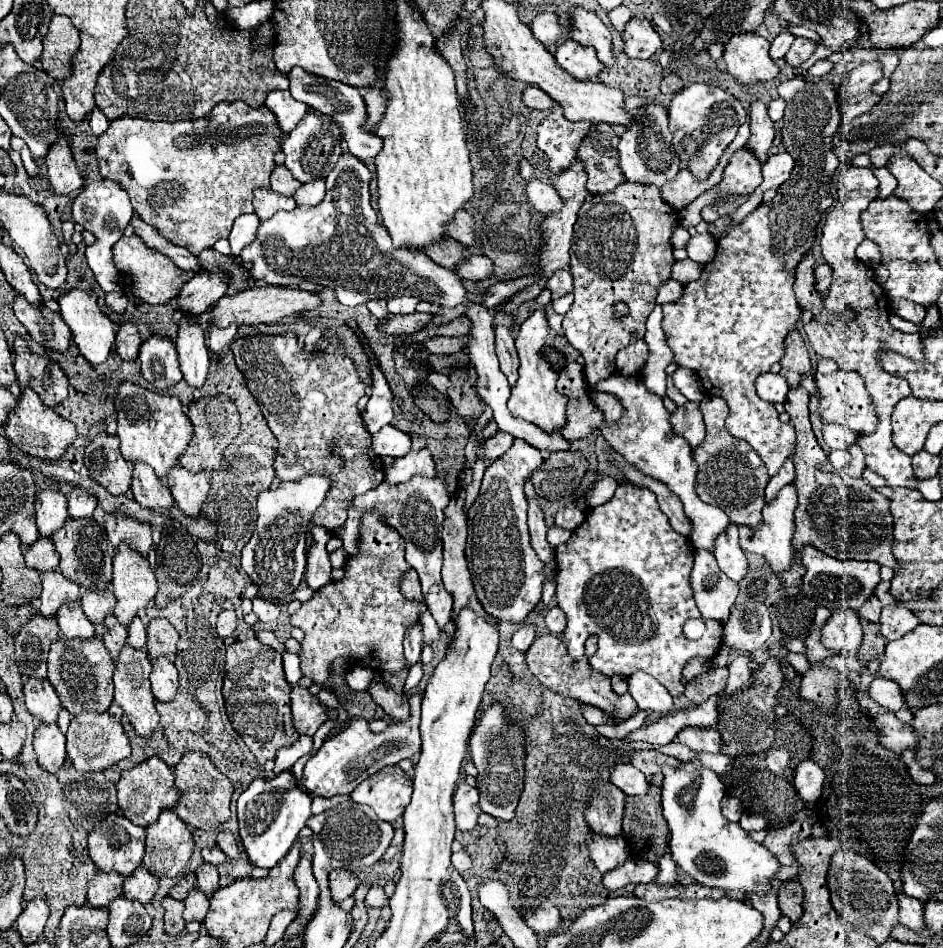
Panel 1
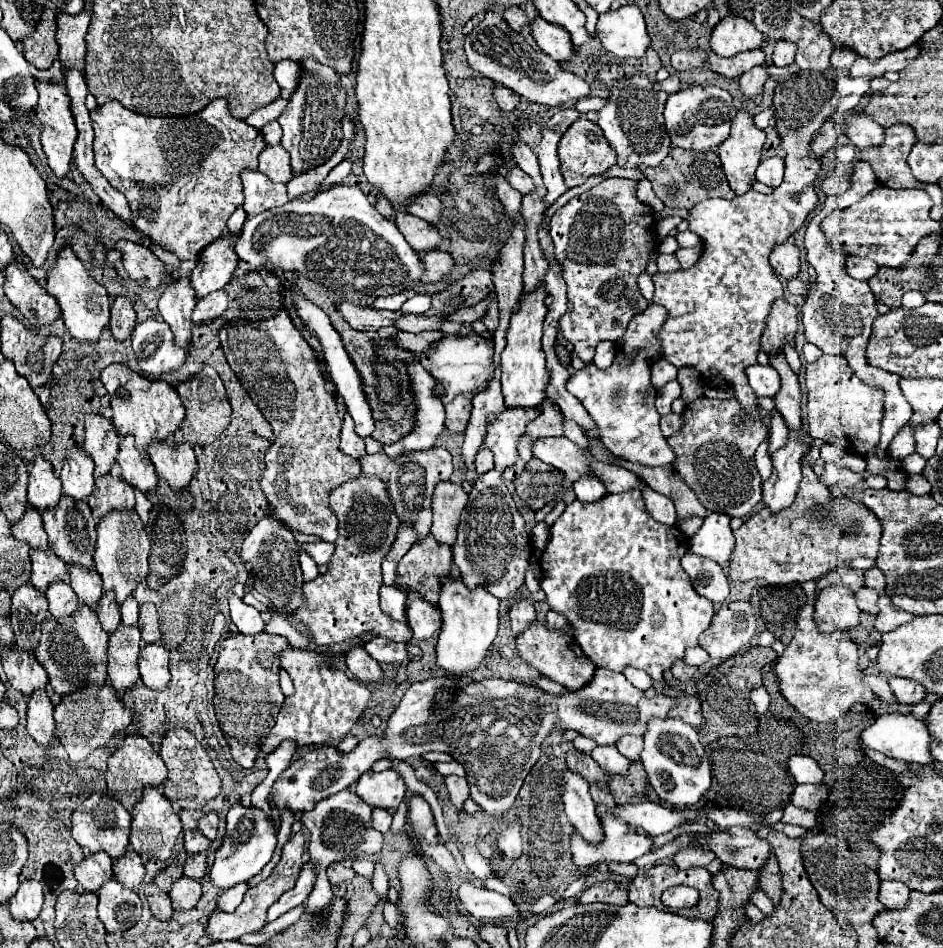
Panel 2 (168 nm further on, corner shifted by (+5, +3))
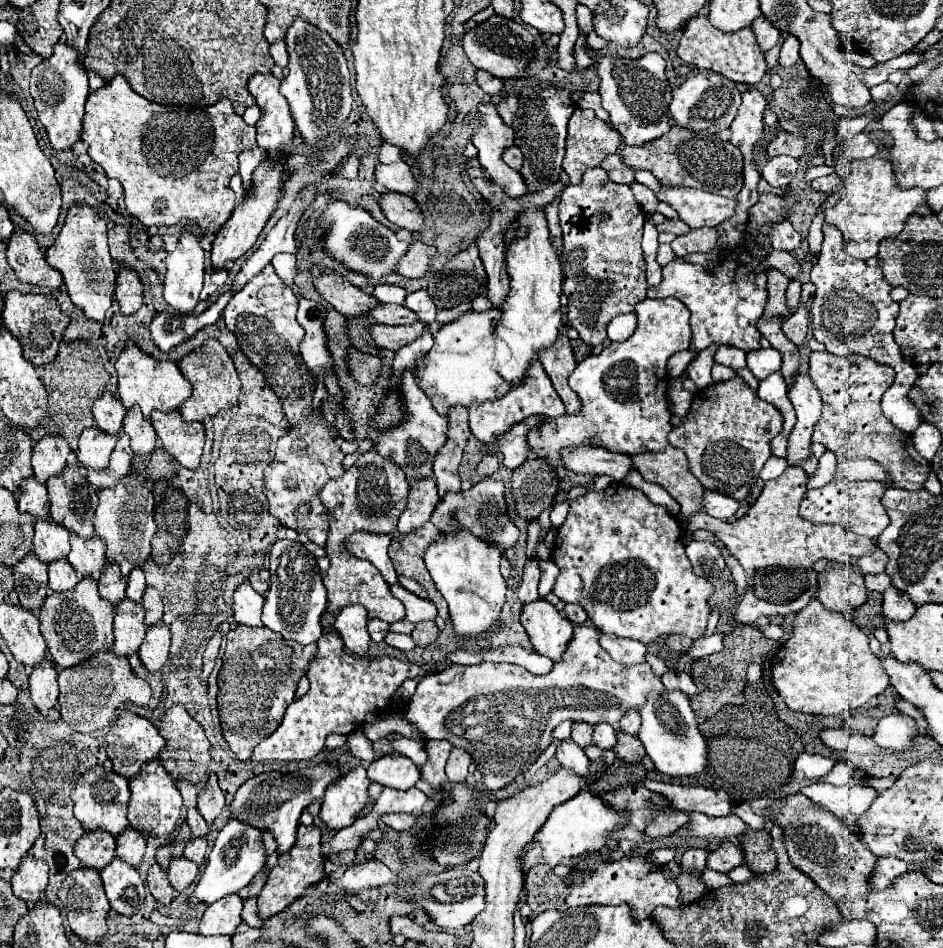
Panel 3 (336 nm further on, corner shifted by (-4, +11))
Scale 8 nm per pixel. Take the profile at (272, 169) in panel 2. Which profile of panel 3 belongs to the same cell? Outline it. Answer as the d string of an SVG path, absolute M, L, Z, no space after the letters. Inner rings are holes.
M255 73L247 83L247 89L255 97L263 115L255 127L257 145L271 153L283 151L295 133L293 117L289 113L287 99L279 93L279 85L281 79L273 73Z

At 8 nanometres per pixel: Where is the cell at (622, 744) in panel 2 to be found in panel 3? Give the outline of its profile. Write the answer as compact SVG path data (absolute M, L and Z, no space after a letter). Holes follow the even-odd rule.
M629 709L629 713L623 713L621 717L621 731L629 733L629 735L637 735L637 729L641 725L641 717L635 709Z

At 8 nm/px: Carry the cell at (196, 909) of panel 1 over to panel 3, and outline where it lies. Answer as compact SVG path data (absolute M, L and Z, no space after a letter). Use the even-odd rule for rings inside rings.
M177 857L169 863L169 869L167 869L167 877L171 881L171 885L177 889L177 891L185 891L187 887L193 885L195 877L199 875L199 867L197 863L185 859L185 857Z

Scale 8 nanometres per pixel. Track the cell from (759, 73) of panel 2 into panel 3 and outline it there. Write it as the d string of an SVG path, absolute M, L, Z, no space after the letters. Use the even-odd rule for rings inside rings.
M765 15L757 17L751 27L753 27L755 37L757 37L757 41L759 41L759 45L761 45L763 51L769 51L771 47L777 45L777 41L779 41L779 29L769 19L765 19Z

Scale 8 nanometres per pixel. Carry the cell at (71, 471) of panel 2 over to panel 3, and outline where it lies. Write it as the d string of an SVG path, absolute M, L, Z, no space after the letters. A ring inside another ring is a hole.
M97 427L83 429L79 437L79 451L77 451L79 463L85 467L93 467L93 469L105 469L117 439L119 439L117 433L111 435Z

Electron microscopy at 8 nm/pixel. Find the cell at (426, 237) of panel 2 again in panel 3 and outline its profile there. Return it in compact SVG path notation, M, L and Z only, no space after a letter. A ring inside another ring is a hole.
M385 191L385 193L381 193L379 205L381 205L381 211L385 213L385 217L403 229L419 231L425 227L423 215L421 215L417 203L409 195L403 195L397 191Z

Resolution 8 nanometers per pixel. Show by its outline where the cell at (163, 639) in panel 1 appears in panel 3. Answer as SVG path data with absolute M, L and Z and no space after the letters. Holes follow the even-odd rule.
M147 587L143 593L143 607L145 607L145 625L157 625L163 617L163 601L155 587Z

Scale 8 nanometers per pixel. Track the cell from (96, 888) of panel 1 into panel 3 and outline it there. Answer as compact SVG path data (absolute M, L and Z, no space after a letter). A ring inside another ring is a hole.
M103 829L85 831L75 843L75 855L81 865L103 869L115 857L115 837Z

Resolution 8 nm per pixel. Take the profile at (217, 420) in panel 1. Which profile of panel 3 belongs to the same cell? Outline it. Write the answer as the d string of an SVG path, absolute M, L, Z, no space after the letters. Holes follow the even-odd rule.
M211 337L199 349L191 351L189 355L185 355L179 361L179 369L191 381L191 385L193 385L191 397L185 399L181 409L179 409L185 421L203 421L205 417L213 417L219 411L223 411L223 409L227 409L227 407L237 403L241 381L237 377L233 359L229 357L225 347L217 339Z

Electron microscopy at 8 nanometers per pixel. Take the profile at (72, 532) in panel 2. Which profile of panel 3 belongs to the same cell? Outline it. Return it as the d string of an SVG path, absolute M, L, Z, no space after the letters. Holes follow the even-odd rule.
M63 469L59 475L49 477L51 517L81 537L93 537L93 513L97 507L97 493L93 485L73 469Z

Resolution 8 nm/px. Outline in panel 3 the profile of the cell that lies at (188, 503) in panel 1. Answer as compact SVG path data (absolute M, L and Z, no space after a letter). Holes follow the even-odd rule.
M153 411L151 423L161 439L165 451L169 451L183 467L197 469L203 443L205 427L199 421L183 421L179 411Z

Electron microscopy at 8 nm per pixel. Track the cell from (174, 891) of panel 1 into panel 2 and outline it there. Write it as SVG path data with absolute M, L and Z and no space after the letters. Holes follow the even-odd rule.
M172 863L172 865L168 865L162 873L158 873L154 881L156 881L156 885L158 885L164 893L168 893L168 891L172 889L172 883L174 883L178 877L182 877L182 865L180 865L180 863Z

